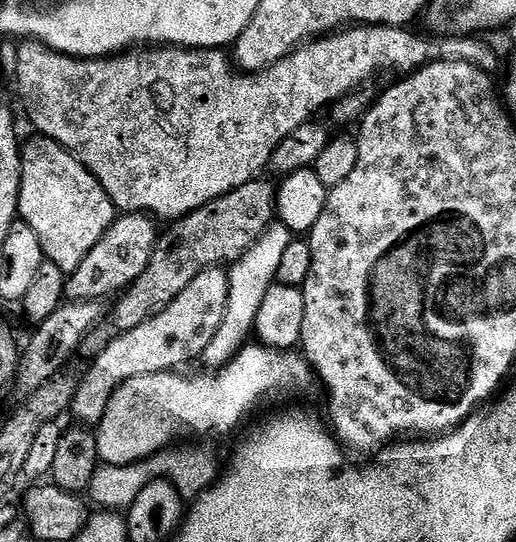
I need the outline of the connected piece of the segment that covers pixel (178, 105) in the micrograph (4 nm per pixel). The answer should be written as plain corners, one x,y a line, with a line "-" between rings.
349,25
333,34
303,43
301,47
291,51
282,61
270,65
264,71
241,73
234,66
233,60
224,56
225,52
210,47
169,47
167,45
152,45
147,49
129,49
119,55
106,59
75,59
72,55
63,55
50,49
45,43
24,41
16,51
16,87
20,90
20,99
24,102
24,111
28,119
37,128
39,134
47,139
53,139
67,151
72,152
84,168
94,173
94,177
106,189
110,201
120,213
143,213
160,221
175,221
184,215
194,213
194,209
202,209
210,201
246,185
251,179
261,174
263,167
267,168
272,162
274,149
294,133
302,124
309,122
320,110
331,108
336,100
355,92
359,83
367,81
371,75
379,71
397,71
397,76
403,77
419,71
427,63
438,61
466,61
475,67
481,67
489,73
496,73
500,67
500,59
496,51
488,43
483,43
480,37
465,37
451,33
443,36
445,39
427,39
424,35
415,35
408,27
391,27
390,25

